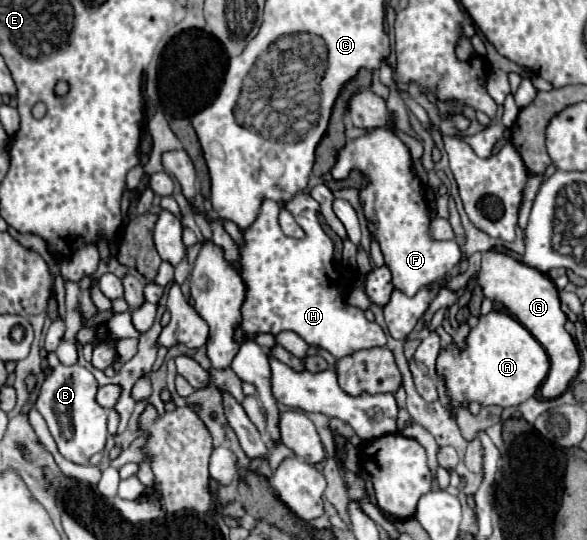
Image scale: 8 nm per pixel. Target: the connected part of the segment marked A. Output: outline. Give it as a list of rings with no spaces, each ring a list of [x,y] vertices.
[[[497,311],[479,317],[477,327],[469,331],[463,351],[457,351],[455,345],[451,345],[437,357],[437,373],[445,377],[447,393],[455,409],[459,409],[463,401],[479,401],[481,405],[499,405],[499,407],[519,405],[521,401],[527,401],[529,397],[537,395],[539,385],[547,377],[547,371],[549,371],[549,357],[545,349],[537,343],[537,339],[509,313],[497,313]]]

